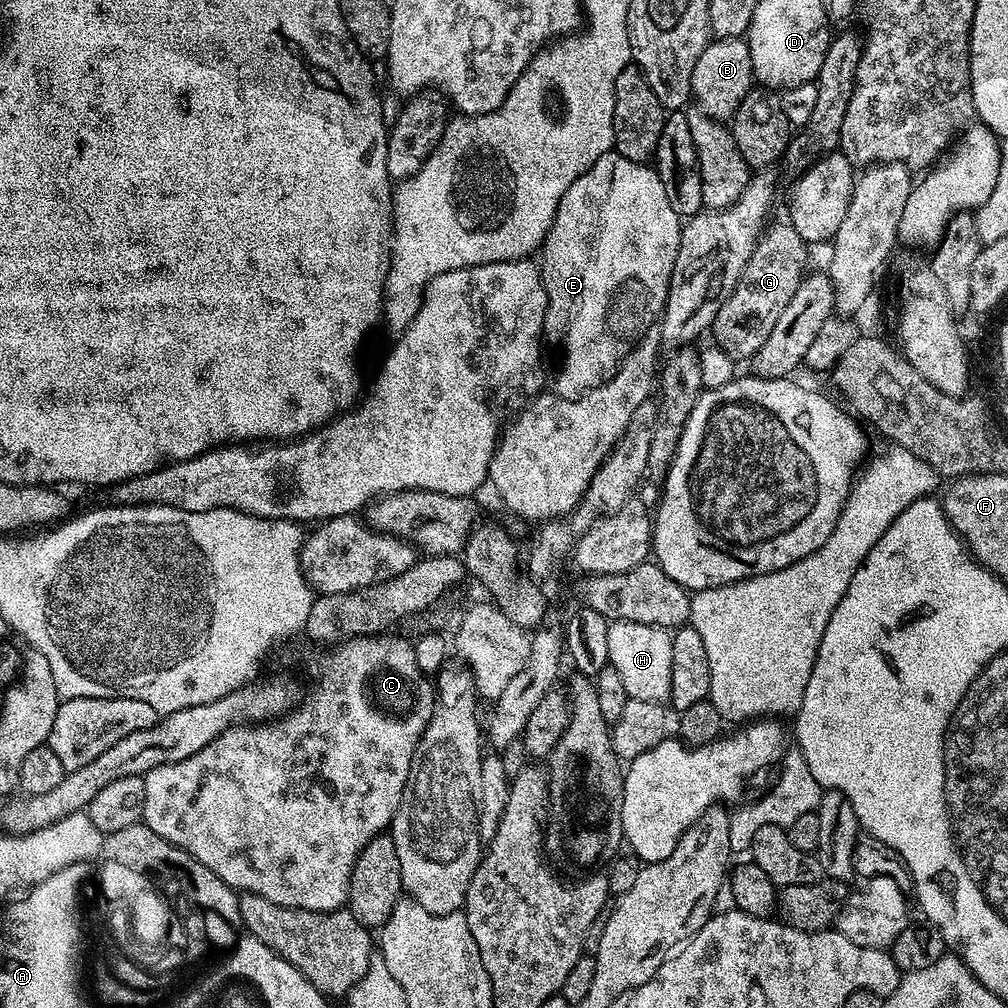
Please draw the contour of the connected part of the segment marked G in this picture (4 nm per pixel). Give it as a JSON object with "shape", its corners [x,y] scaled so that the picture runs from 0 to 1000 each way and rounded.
{"shape":[[[775,220],[767,226],[766,223],[759,225],[744,252],[744,260],[740,260],[740,268],[732,284],[708,315],[704,333],[710,336],[707,337],[709,344],[720,347],[720,351],[731,359],[745,358],[746,353],[756,347],[764,327],[768,327],[768,319],[772,319],[776,308],[783,303],[784,296],[800,273],[798,265],[802,262],[802,250],[803,243],[785,222]]]}

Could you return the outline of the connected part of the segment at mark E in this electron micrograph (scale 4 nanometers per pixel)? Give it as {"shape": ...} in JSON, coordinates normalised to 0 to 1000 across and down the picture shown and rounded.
{"shape":[[[610,149],[597,153],[593,161],[589,161],[589,165],[585,165],[585,169],[581,169],[581,173],[574,175],[562,188],[562,192],[558,192],[552,215],[542,232],[538,249],[535,251],[536,258],[534,257],[536,274],[540,278],[540,287],[544,297],[540,313],[540,337],[543,348],[546,350],[546,377],[547,380],[548,377],[552,380],[551,392],[563,397],[571,397],[581,389],[596,385],[601,378],[607,376],[624,347],[640,333],[644,325],[654,318],[659,302],[663,299],[667,271],[671,268],[676,225],[677,216],[669,212],[669,207],[665,204],[665,196],[661,196],[661,185],[657,185],[657,177],[651,171],[650,166],[625,161],[625,157],[617,157],[617,153],[613,153]]]}

